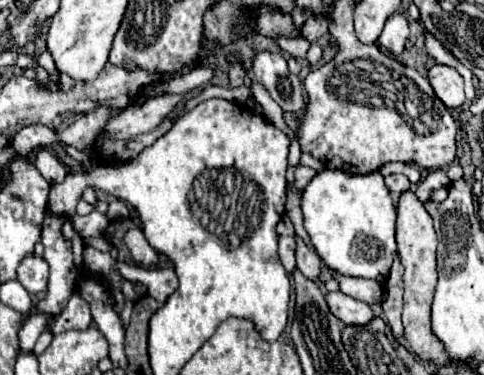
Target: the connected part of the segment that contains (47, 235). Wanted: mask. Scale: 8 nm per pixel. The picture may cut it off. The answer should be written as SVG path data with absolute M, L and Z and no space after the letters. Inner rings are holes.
M50 210L44 214L44 226L42 226L41 242L44 246L43 257L47 261L50 269L48 279L48 292L44 300L40 300L34 306L34 312L50 312L58 314L66 308L66 300L72 294L72 288L76 286L74 282L82 274L82 250L84 250L84 240L82 236L74 230L72 220L68 216L56 216Z

